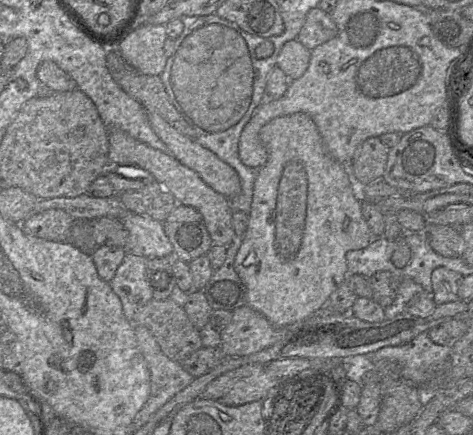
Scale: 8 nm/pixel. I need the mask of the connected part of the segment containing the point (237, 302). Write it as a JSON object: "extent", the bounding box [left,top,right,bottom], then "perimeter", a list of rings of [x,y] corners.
{"extent":[203,238,247,312],"perimeter":[[[236,238],[226,246],[226,259],[223,265],[213,272],[203,288],[203,293],[213,310],[233,312],[247,304],[246,286],[235,271],[234,261],[240,247]]]}

